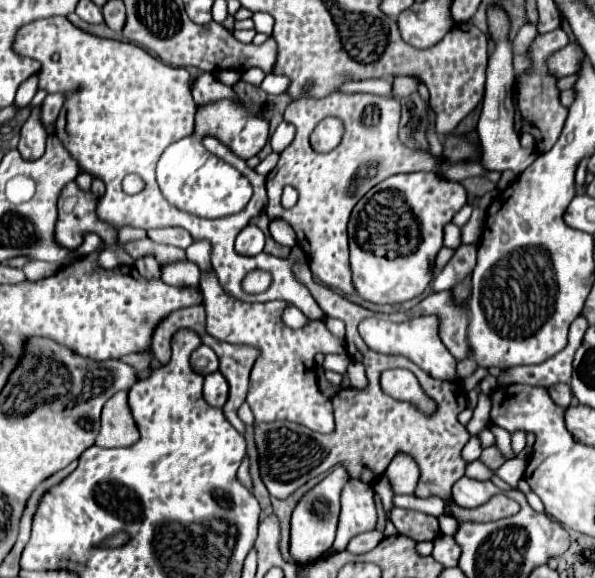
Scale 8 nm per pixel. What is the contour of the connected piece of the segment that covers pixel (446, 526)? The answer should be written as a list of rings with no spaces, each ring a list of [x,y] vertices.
[[[442,514],[442,516],[438,518],[438,522],[440,522],[440,530],[442,530],[444,534],[450,534],[450,536],[454,536],[454,534],[458,532],[458,522],[456,522],[452,516],[446,516],[446,514]]]

